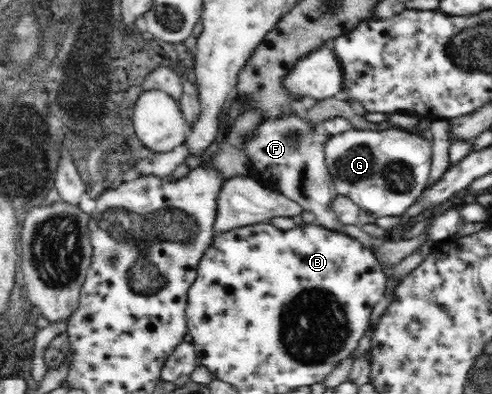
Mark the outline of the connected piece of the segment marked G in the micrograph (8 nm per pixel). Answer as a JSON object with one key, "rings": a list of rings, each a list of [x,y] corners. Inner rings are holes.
{"rings":[[[350,128],[326,141],[326,164],[335,182],[336,195],[349,197],[360,209],[379,217],[403,216],[417,202],[430,179],[431,142],[418,133],[396,128]]]}

